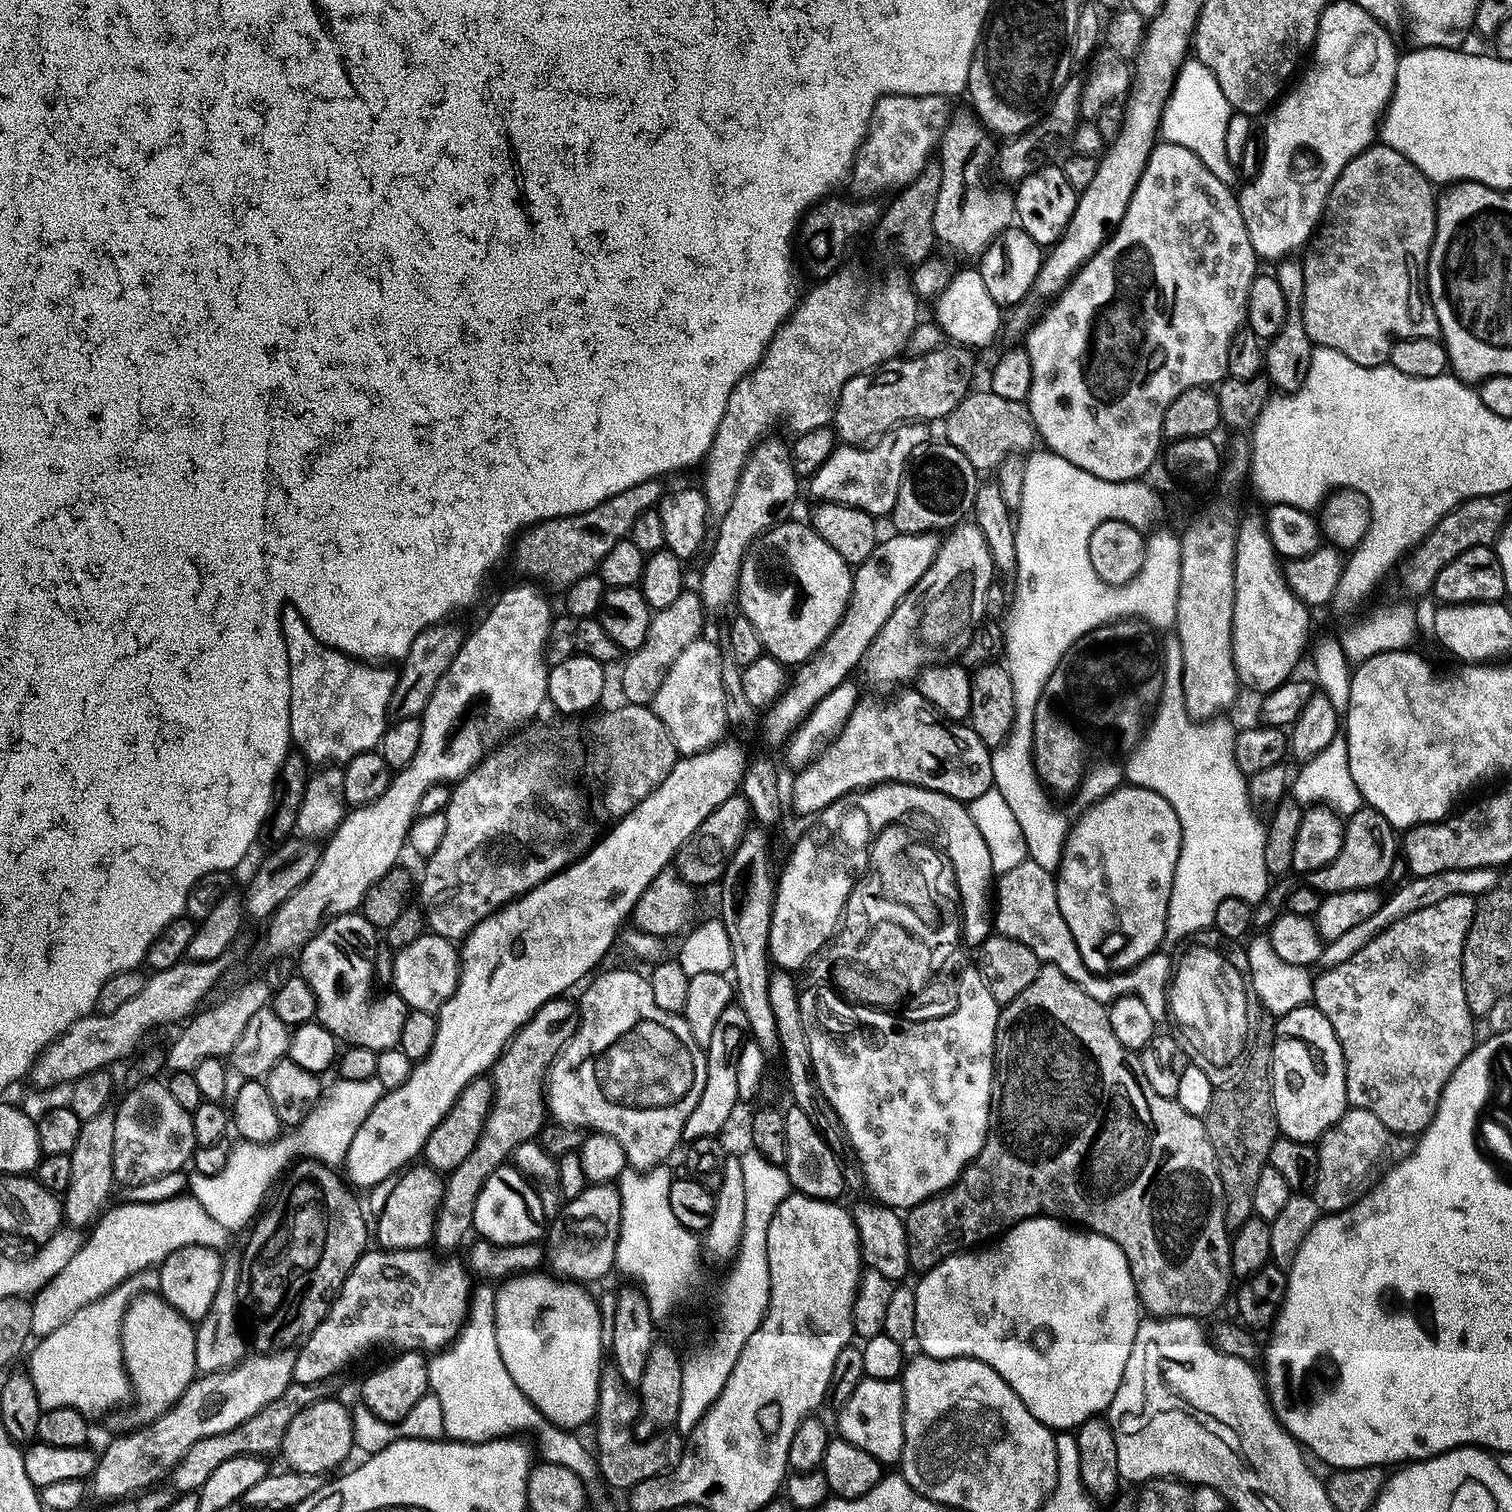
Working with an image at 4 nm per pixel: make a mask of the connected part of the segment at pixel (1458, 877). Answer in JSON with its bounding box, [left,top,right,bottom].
[1319,867,1500,968]

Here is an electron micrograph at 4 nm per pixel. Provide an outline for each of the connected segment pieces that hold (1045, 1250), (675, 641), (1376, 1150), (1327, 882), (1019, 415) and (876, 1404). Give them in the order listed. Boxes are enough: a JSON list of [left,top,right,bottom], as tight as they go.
[[914,1216,1142,1430],[620,590,706,705],[1310,1107,1416,1214],[1306,806,1398,894],[942,390,1038,474],[836,1376,904,1466]]

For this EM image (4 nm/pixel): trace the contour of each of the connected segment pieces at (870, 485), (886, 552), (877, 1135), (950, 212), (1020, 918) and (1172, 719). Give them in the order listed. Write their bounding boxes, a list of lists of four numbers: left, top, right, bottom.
[[809,422,927,518],[763,532,941,745],[804,966,1001,1210],[934,107,1016,256],[993,860,1172,1021],[1122,634,1270,944]]

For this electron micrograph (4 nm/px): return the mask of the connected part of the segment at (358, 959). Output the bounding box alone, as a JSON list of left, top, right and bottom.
[298,911,409,1052]

